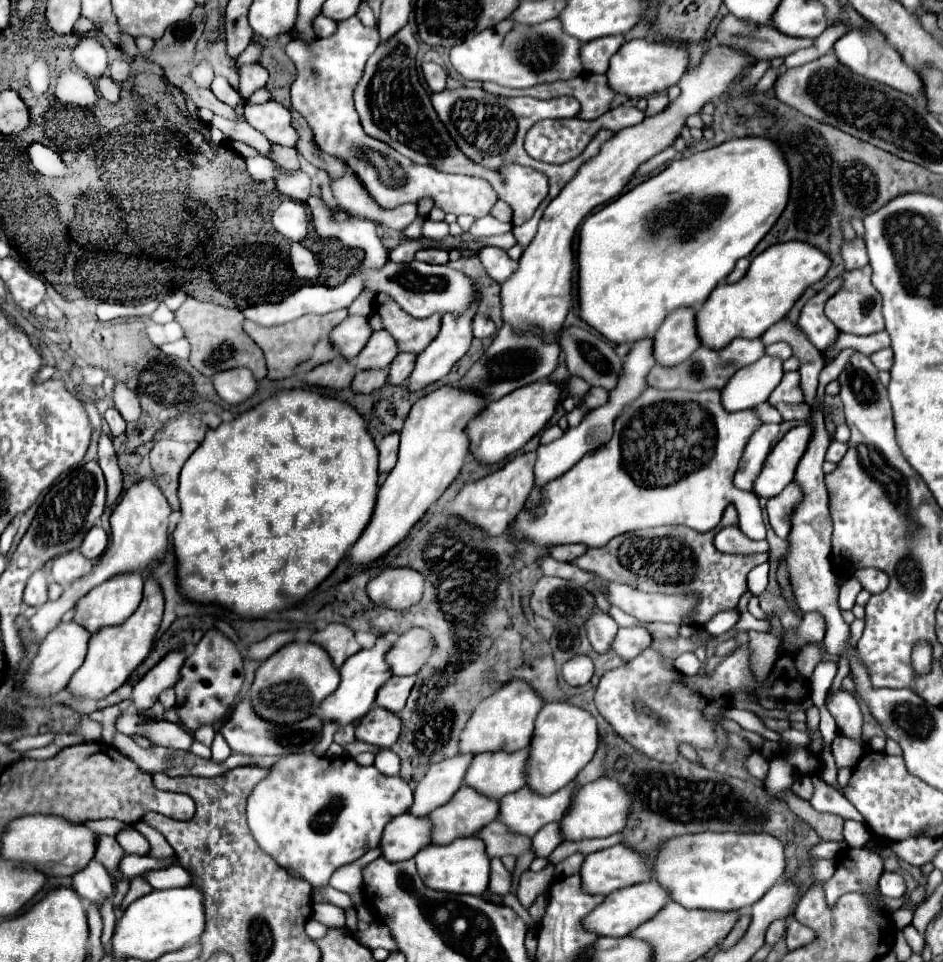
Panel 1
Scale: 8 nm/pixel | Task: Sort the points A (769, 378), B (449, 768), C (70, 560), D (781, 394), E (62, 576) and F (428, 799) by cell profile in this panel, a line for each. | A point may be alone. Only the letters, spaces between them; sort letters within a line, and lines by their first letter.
A
B F
C E
D

